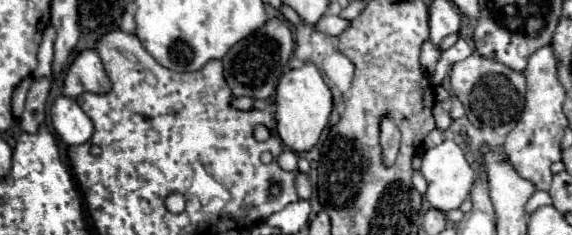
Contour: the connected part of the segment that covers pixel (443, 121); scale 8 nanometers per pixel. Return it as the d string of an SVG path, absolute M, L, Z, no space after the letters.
M436 102L436 108L434 108L434 118L436 118L436 128L438 128L440 132L446 132L448 126L452 124L450 114L446 114L446 112L438 106L438 102Z

